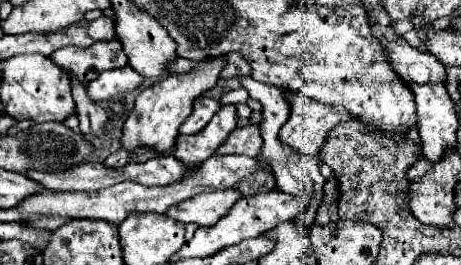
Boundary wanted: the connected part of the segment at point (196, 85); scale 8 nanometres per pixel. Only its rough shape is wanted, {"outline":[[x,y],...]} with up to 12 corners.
{"outline":[[224,59],[168,75],[138,95],[122,149],[172,149]]}

